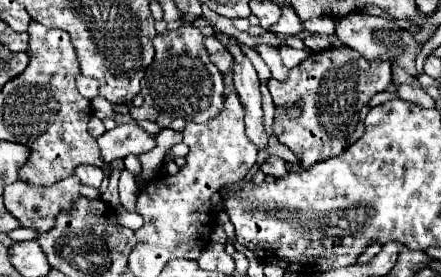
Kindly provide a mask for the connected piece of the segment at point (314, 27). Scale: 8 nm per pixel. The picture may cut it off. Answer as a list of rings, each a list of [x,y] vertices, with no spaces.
[[[319,16],[319,18],[307,20],[307,22],[305,22],[305,28],[307,28],[307,32],[311,32],[311,34],[327,36],[327,34],[333,34],[333,32],[335,32],[335,22],[333,22],[331,18]]]

